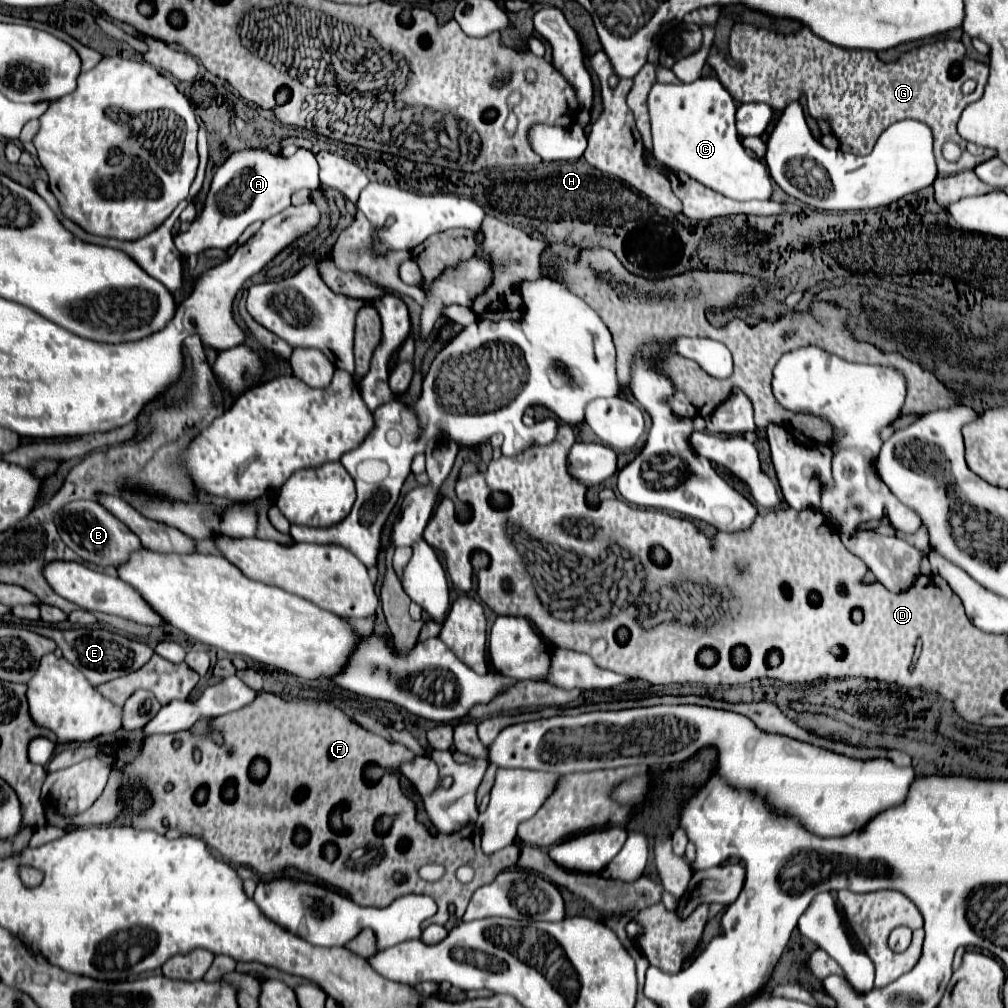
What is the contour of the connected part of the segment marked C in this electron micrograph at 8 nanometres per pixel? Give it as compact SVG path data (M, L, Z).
M700 77L694 83L678 85L656 83L648 95L648 113L656 137L654 159L660 165L678 169L730 199L768 201L772 197L770 173L742 147L736 133L734 101L718 79Z

